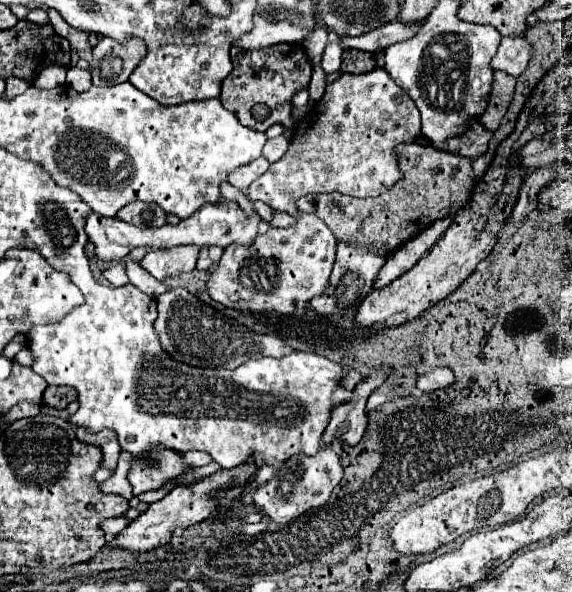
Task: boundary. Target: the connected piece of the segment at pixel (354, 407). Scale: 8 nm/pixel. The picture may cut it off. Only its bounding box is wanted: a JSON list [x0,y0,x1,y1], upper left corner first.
[324,369,386,445]

